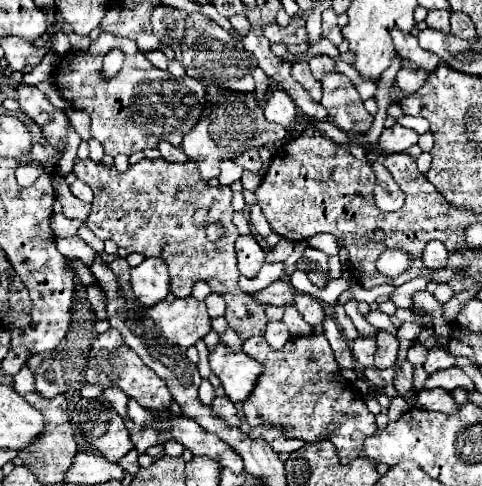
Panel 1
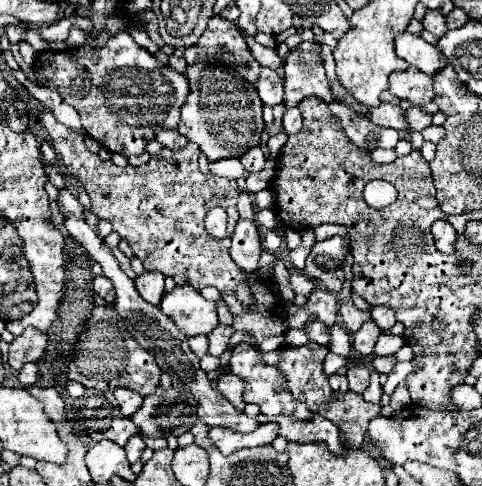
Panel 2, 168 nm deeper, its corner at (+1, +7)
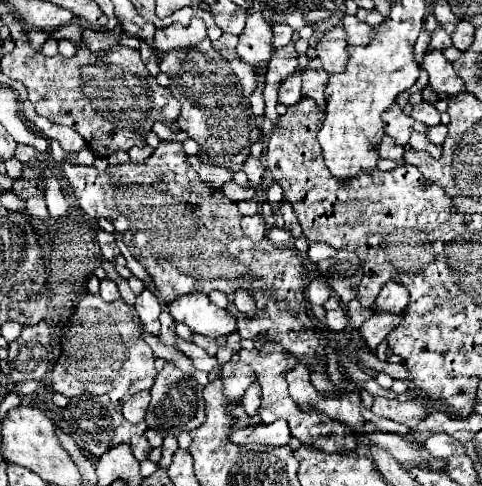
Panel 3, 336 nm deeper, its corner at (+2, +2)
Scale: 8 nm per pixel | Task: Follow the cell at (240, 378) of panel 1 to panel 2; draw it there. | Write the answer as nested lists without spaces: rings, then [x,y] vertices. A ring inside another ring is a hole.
[[[237,344],[233,354],[231,354],[231,372],[245,378],[247,384],[247,392],[245,392],[245,400],[251,404],[257,404],[261,408],[261,414],[265,416],[277,416],[277,414],[285,414],[285,416],[293,416],[295,420],[313,420],[313,414],[305,408],[305,404],[297,402],[291,392],[287,392],[287,388],[283,388],[283,374],[275,368],[263,362],[263,358],[259,356],[259,350],[251,344]]]

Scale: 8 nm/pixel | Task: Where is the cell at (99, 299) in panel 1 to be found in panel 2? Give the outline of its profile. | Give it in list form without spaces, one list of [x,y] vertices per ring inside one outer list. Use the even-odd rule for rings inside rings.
[[[97,276],[93,280],[93,290],[97,292],[107,304],[113,304],[115,302],[115,290],[113,290],[113,284],[111,280],[107,280],[105,276]]]

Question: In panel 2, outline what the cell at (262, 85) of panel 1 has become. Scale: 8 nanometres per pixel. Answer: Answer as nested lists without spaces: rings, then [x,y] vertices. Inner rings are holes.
[[[263,68],[259,82],[257,82],[257,92],[259,98],[263,100],[265,106],[277,106],[285,100],[285,92],[283,92],[283,76],[275,70]]]

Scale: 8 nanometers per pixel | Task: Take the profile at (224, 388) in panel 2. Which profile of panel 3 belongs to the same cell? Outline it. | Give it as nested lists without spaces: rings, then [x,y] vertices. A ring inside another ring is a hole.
[[[228,361],[222,367],[222,383],[224,383],[224,397],[230,401],[242,403],[242,397],[250,383],[254,383],[254,373],[250,373],[250,365],[238,361]]]

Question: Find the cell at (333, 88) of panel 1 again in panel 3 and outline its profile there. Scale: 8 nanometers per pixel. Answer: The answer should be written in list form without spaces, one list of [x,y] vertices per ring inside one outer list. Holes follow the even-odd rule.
[[[398,103],[390,105],[390,109],[386,109],[386,111],[382,113],[382,123],[384,123],[386,135],[390,135],[398,145],[404,145],[404,147],[408,145],[408,139],[410,139],[410,133],[414,131],[414,127],[416,127],[416,131],[420,131],[420,133],[426,133],[426,129],[428,129],[428,127],[424,127],[420,121],[414,123],[412,117],[404,115],[404,113],[402,113],[402,107],[400,107]]]

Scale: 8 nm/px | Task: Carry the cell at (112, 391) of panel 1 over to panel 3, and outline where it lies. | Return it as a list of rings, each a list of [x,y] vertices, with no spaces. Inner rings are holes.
[[[140,391],[140,393],[132,395],[128,401],[124,401],[122,415],[130,423],[140,423],[140,421],[144,421],[144,413],[146,413],[148,403],[150,403],[150,393],[148,391]]]

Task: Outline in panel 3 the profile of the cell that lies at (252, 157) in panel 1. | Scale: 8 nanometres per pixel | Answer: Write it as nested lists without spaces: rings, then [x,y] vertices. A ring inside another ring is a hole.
[[[250,155],[250,157],[244,161],[242,171],[248,175],[248,181],[250,181],[250,185],[252,185],[252,187],[258,187],[258,185],[262,183],[264,167],[262,167],[260,159],[256,159],[256,157],[252,157],[252,155]]]

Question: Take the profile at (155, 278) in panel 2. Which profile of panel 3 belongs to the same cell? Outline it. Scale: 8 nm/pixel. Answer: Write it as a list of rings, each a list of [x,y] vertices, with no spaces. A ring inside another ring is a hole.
[[[144,289],[138,297],[136,297],[136,311],[138,311],[138,317],[144,325],[144,329],[152,335],[158,335],[158,329],[160,329],[160,321],[158,321],[158,315],[162,311],[162,305],[158,301],[158,297],[150,291],[150,289]]]

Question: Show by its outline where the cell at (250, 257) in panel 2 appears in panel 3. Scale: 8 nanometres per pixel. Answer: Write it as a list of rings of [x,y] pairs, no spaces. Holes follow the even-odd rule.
[[[262,215],[242,217],[240,225],[242,225],[244,237],[248,237],[248,239],[252,239],[252,241],[262,241],[262,239],[266,237],[266,223],[264,223]]]

